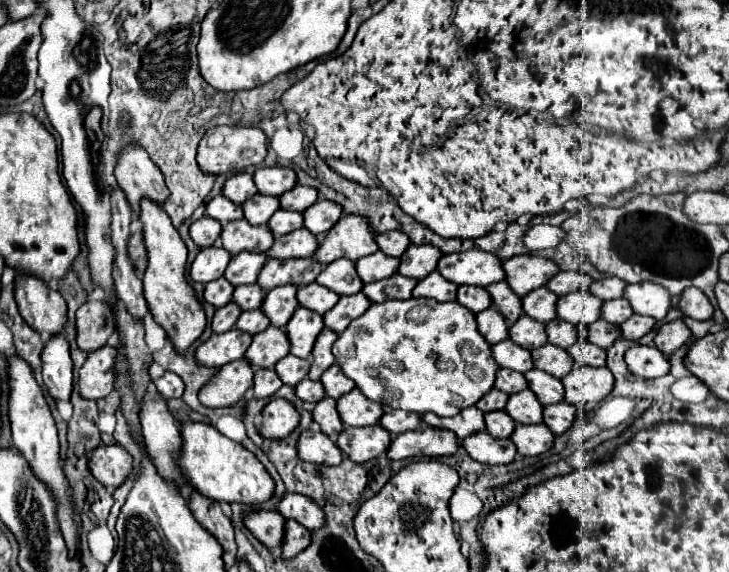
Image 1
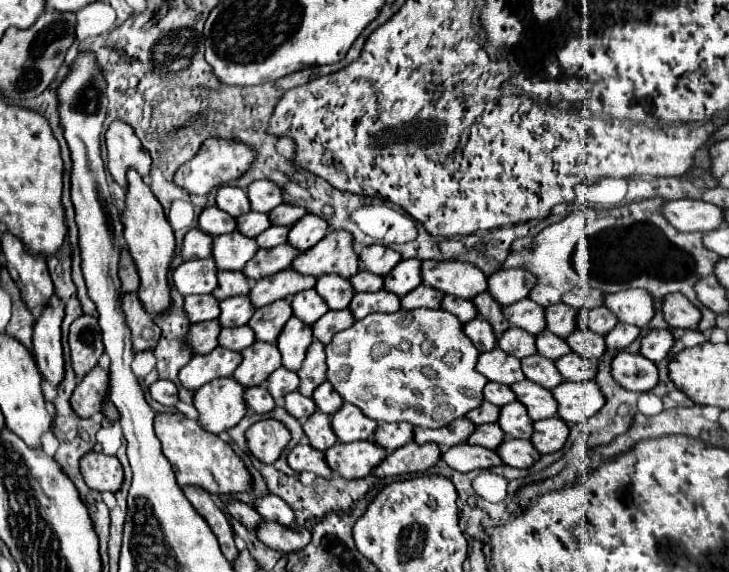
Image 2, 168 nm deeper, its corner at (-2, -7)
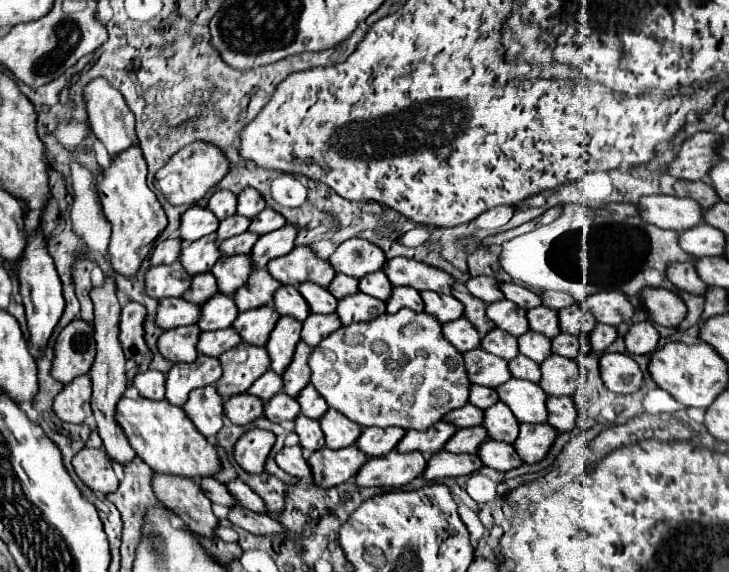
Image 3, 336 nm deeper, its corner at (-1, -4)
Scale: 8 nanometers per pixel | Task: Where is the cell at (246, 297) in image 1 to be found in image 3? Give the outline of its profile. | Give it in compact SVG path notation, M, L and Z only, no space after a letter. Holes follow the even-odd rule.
M216 294L202 304L202 316L198 320L198 326L200 330L230 328L236 316L238 316L238 306L234 306L234 300L230 296Z

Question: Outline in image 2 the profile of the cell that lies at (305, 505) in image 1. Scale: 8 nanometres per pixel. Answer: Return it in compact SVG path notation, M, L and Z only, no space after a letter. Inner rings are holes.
M271 493L259 497L259 499L253 503L253 507L255 507L255 511L257 511L263 519L267 519L267 521L277 521L277 523L281 523L281 525L291 525L291 523L295 523L295 515L293 515L291 507L289 507L283 499L279 499L279 497L271 495Z

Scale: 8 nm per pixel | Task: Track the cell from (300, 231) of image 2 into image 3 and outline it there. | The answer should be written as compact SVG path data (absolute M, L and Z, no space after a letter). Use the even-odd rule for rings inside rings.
M286 224L286 226L278 228L278 230L262 236L256 242L256 246L252 248L254 264L258 268L264 268L272 258L288 254L294 248L296 236L298 236L298 226L294 226L294 224Z

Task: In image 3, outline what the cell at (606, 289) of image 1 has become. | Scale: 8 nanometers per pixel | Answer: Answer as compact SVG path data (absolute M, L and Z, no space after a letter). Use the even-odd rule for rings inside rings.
M542 292L542 304L550 306L552 310L562 310L566 306L572 306L576 300L568 292Z

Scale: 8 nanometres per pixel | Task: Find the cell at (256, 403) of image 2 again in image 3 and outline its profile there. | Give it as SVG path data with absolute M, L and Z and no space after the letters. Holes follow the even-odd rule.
M250 392L236 394L224 402L224 414L232 424L248 424L264 414L264 402Z

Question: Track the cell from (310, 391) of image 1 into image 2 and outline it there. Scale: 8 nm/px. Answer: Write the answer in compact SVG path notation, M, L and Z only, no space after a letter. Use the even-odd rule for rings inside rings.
M293 391L293 393L287 393L285 397L285 411L295 417L295 419L301 419L301 417L309 417L311 413L315 413L315 403L307 397L303 397L299 391Z

